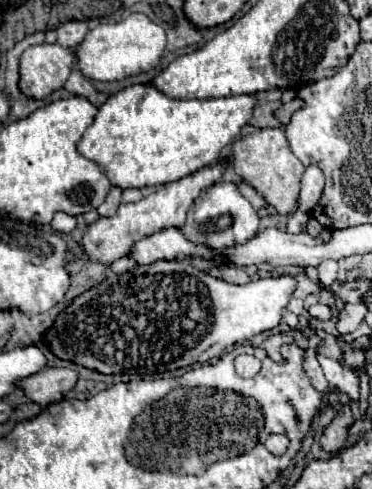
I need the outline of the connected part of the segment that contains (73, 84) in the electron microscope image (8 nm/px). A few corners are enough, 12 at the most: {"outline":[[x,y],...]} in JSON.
{"outline":[[79,69],[71,71],[65,89],[101,105],[107,95],[91,85]]}

